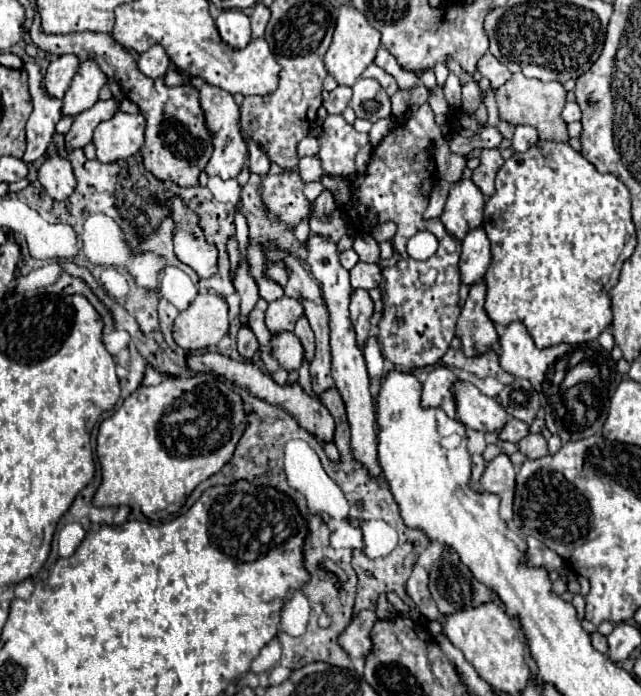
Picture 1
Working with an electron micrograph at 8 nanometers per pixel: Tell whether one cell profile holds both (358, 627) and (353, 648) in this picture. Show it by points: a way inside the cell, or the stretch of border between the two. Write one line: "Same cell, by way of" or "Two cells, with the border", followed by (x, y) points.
Same cell, by way of (351, 637)

